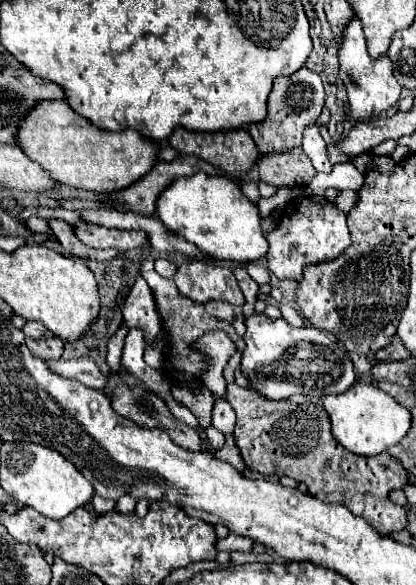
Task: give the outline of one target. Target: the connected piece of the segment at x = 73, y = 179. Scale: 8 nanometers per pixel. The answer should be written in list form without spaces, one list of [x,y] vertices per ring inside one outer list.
[[[43,100],[41,104],[35,106],[19,126],[19,146],[23,152],[39,162],[53,180],[75,186],[75,188],[85,188],[93,192],[119,192],[131,184],[135,184],[141,176],[151,172],[151,168],[159,162],[159,144],[155,140],[149,140],[145,136],[139,136],[137,130],[121,130],[121,132],[107,132],[101,128],[95,128],[87,118],[79,116],[65,100]]]

